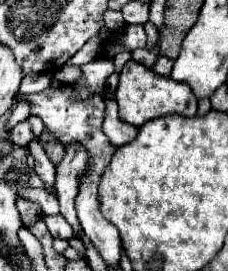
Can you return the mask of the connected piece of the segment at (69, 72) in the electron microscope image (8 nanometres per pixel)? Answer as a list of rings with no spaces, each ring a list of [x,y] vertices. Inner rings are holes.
[[[63,66],[61,70],[55,72],[55,80],[59,82],[75,82],[75,78],[79,78],[81,70],[77,66]]]

